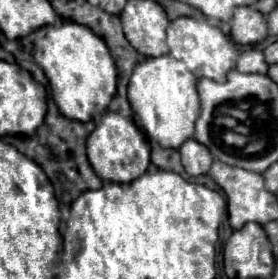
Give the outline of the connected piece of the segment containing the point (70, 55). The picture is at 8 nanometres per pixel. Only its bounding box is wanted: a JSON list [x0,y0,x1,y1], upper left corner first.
[32,20,116,122]

